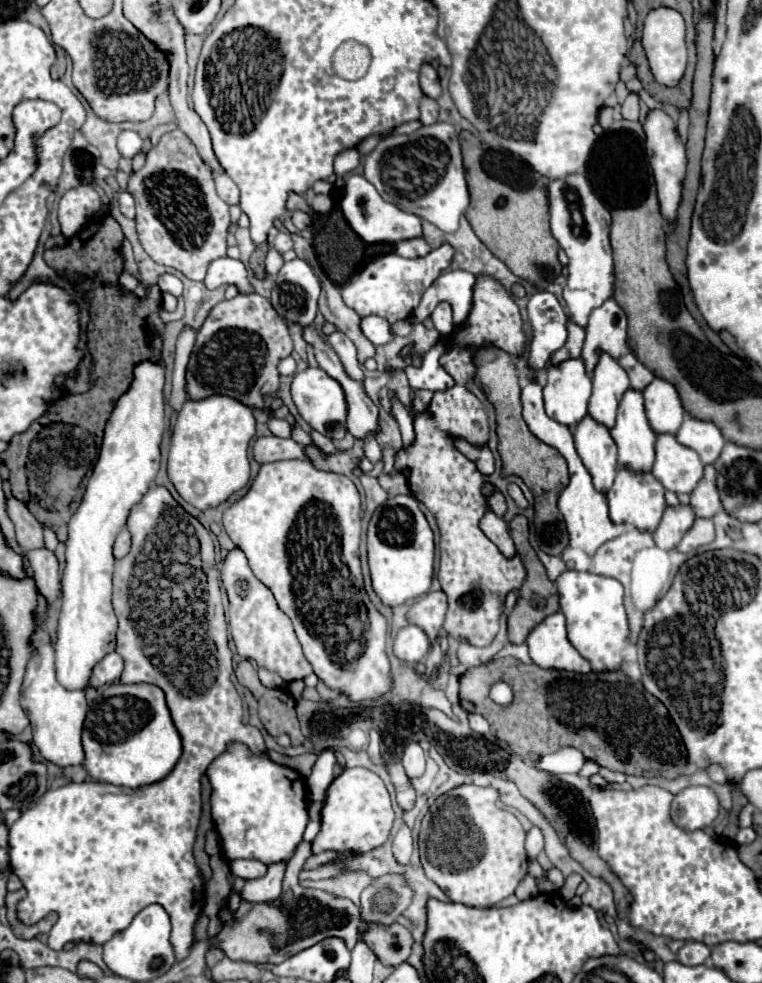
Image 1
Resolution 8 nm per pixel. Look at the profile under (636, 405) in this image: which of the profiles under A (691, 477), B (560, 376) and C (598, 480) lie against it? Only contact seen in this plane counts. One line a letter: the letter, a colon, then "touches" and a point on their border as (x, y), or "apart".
A: touches (654, 453)
B: apart
C: touches (616, 446)

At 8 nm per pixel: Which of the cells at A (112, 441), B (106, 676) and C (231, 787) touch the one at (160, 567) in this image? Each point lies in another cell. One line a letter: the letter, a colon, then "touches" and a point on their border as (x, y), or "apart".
A: touches (112, 606)
B: touches (123, 663)
C: touches (227, 746)

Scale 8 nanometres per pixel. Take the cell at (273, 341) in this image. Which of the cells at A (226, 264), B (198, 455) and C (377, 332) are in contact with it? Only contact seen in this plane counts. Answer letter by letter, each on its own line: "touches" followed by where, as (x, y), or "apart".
A: touches (246, 294)
B: touches (225, 395)
C: apart

